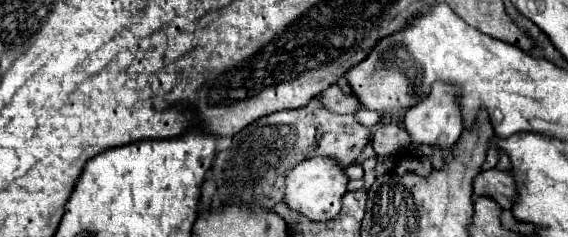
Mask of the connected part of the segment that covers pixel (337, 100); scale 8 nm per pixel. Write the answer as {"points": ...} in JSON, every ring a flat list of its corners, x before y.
{"points":[[332,85,324,93,320,93,320,97,316,97,316,99,320,103,324,103,324,107,328,111,334,111,334,113,354,113,360,107,356,97,354,95,344,95,338,85]]}

